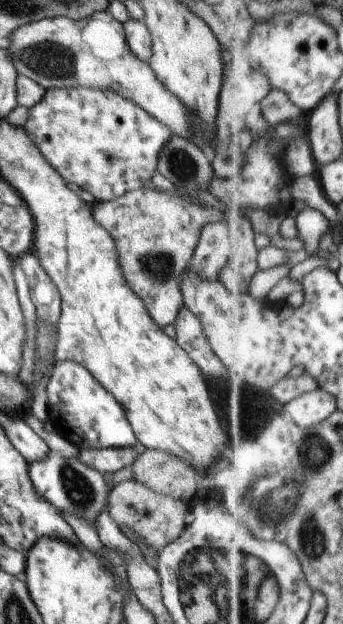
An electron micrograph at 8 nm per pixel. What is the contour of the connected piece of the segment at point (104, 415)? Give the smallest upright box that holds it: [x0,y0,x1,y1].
[47,360,144,452]

